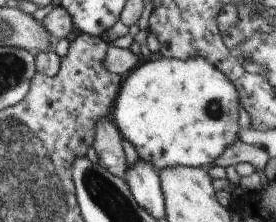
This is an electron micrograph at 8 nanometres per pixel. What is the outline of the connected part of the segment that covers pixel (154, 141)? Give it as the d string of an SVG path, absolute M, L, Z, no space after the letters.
M155 55L143 59L122 79L110 118L121 138L134 146L136 156L151 163L155 170L175 166L206 168L238 140L239 103L238 92L230 80L203 57L179 60Z

